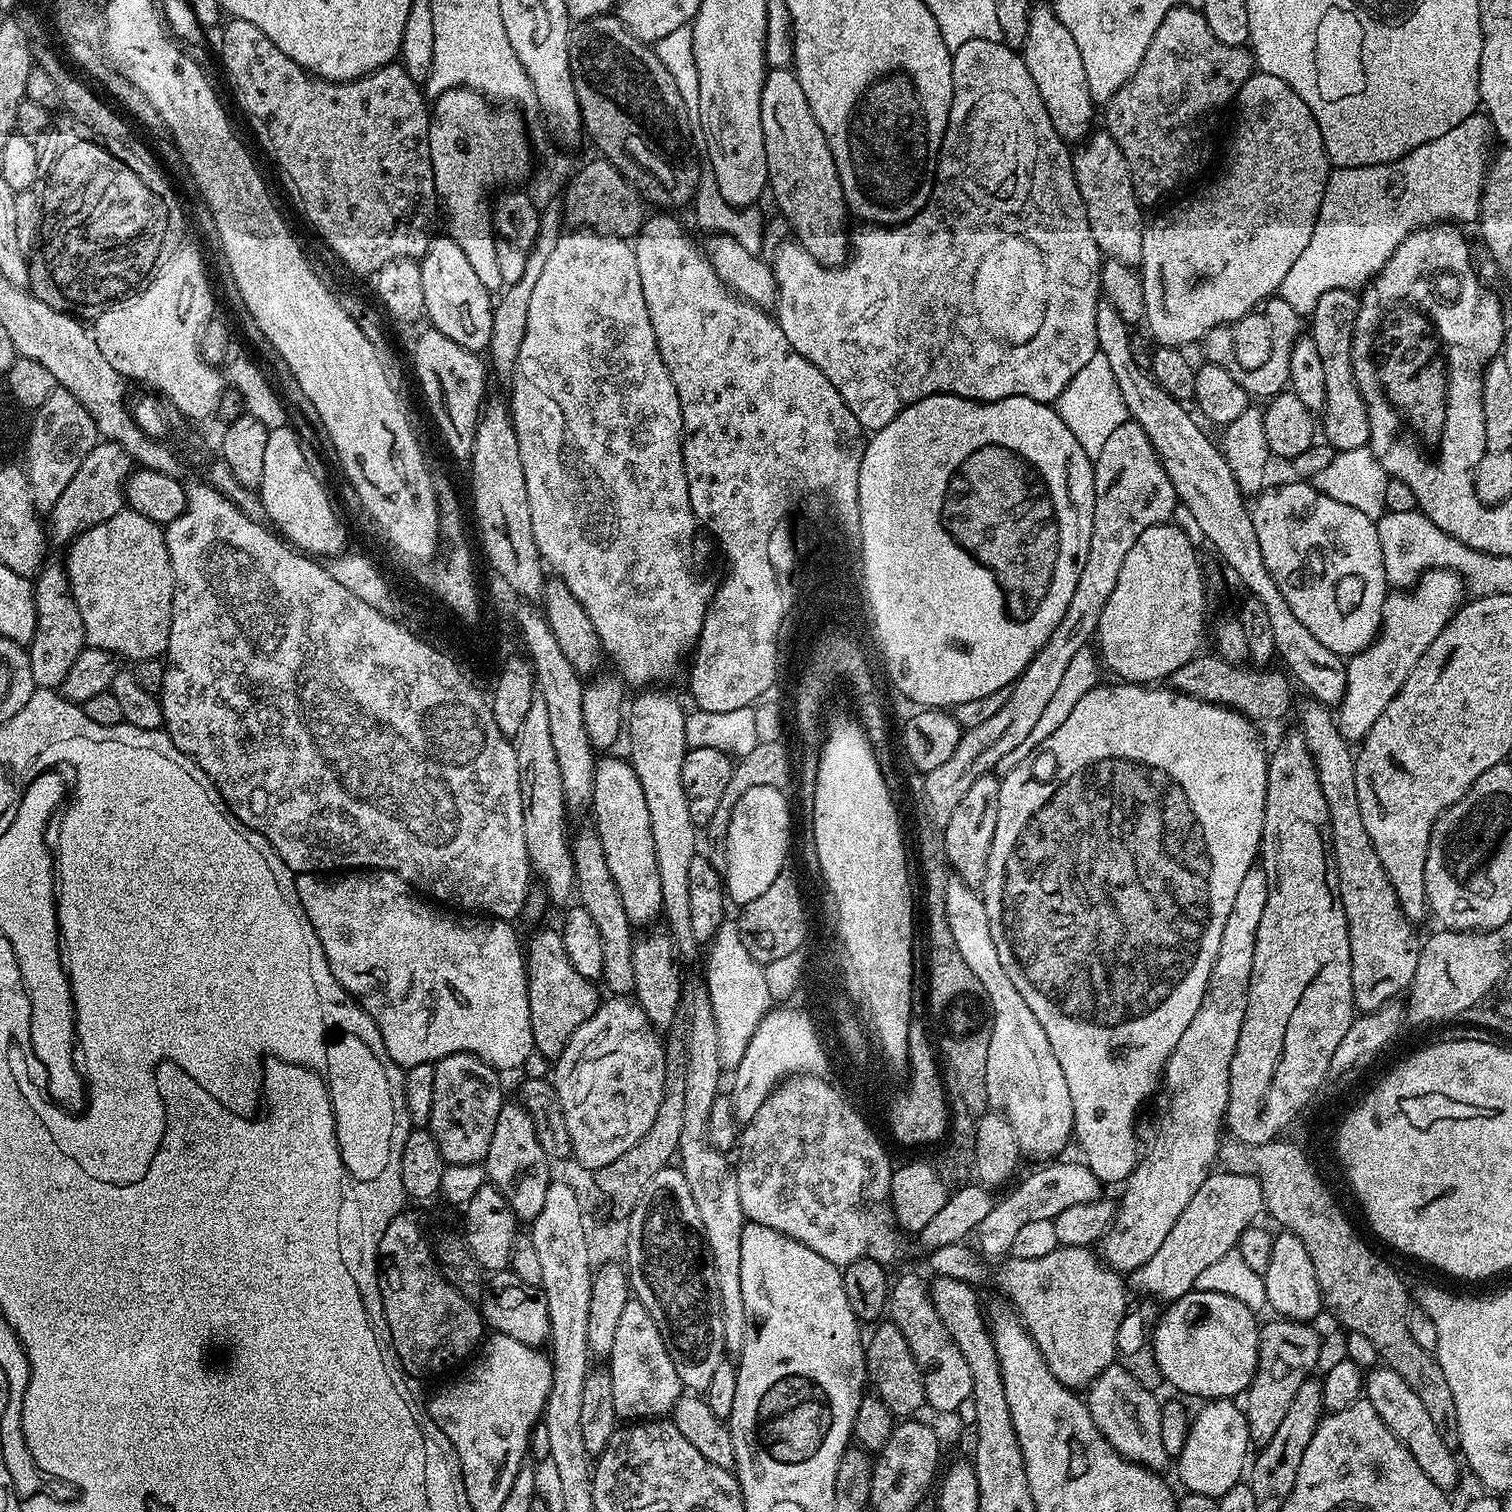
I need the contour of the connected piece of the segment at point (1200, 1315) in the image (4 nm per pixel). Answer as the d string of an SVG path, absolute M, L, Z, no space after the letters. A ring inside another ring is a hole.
M1193 1290L1182 1298L1171 1301L1159 1313L1152 1330L1152 1349L1165 1381L1173 1384L1185 1397L1201 1396L1201 1401L1226 1400L1247 1393L1258 1366L1261 1325L1256 1324L1257 1313L1248 1309L1237 1298L1226 1294Z

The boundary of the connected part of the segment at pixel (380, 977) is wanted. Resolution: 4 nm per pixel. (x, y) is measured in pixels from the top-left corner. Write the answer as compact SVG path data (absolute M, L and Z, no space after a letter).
M385 868L348 870L343 874L301 872L296 876L296 889L298 890L298 898L302 902L302 910L306 910L306 918L310 918L310 926L314 926L314 934L318 934L318 942L322 942L322 950L326 954L326 962L330 966L334 978L338 978L340 985L359 1004L364 1005L370 1018L382 1034L386 1054L395 1062L397 1068L407 1070L419 1064L435 1065L437 1060L446 1058L450 1054L469 1052L477 1056L482 1062L489 1064L493 1070L504 1073L510 1071L511 1068L522 1067L531 1056L534 1056L534 1034L530 1030L526 952L522 947L522 940L516 937L516 932L512 929L513 925L509 921L477 918L472 914L455 916L452 913L455 911L445 910L443 907L429 902L423 895L417 894L411 884L406 883L398 874Z

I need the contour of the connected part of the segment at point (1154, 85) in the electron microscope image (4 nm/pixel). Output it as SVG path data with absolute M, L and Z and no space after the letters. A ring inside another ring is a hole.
M1199 7L1171 8L1162 18L1162 26L1154 34L1136 73L1106 102L1103 127L1118 142L1132 175L1134 194L1142 206L1156 204L1179 184L1200 172L1204 164L1204 116L1235 101L1244 83L1254 71L1254 57L1247 47L1228 46L1220 42L1206 26Z

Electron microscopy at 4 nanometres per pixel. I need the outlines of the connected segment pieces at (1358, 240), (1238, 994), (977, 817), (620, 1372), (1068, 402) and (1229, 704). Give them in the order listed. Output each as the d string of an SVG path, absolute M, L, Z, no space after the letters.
M1473 114L1458 122L1454 130L1446 130L1442 138L1418 146L1393 164L1336 168L1328 177L1322 206L1318 210L1318 222L1314 222L1314 234L1310 234L1306 250L1298 254L1294 266L1290 266L1286 278L1282 278L1279 299L1290 302L1301 318L1311 317L1314 306L1318 306L1318 298L1322 298L1326 290L1363 289L1411 232L1437 222L1475 221L1480 215L1484 178L1490 163L1488 139L1493 139L1493 136L1494 129L1487 115Z
M1253 866L1246 870L1242 883L1238 885L1238 894L1234 894L1234 906L1230 906L1230 915L1226 917L1226 926L1222 926L1222 942L1218 942L1218 954L1206 982L1206 994L1194 1014L1190 1026L1178 1038L1178 1046L1170 1054L1164 1067L1162 1088L1168 1091L1168 1113L1142 1159L1129 1171L1123 1181L1124 1193L1120 1204L1115 1205L1112 1224L1098 1241L1098 1255L1109 1268L1121 1274L1130 1274L1138 1270L1162 1247L1166 1234L1178 1222L1182 1210L1190 1206L1190 1198L1198 1191L1198 1186L1206 1182L1220 1155L1222 1129L1228 1115L1228 1094L1230 1092L1230 1062L1238 1046L1238 1034L1242 1030L1242 1018L1246 1018L1250 974L1254 970L1254 938L1258 938L1258 922L1262 922L1262 910L1266 910L1266 874L1263 867Z
M985 774L974 779L970 790L966 791L958 806L954 806L949 824L944 830L944 853L948 855L949 869L959 879L973 886L983 885L989 844L994 836L1000 780L993 776Z
M630 1298L626 1302L626 1310L622 1310L622 1319L618 1322L614 1350L610 1357L614 1410L624 1422L664 1418L670 1412L670 1396L668 1400L668 1388L660 1384L660 1368L656 1364L648 1364L648 1328L650 1332L646 1306L642 1306L639 1300Z
M1097 351L1082 370L1062 390L1062 394L1054 401L1056 413L1066 422L1070 434L1086 450L1086 454L1093 462L1102 454L1104 443L1110 439L1110 434L1122 426L1122 422L1129 420L1126 402L1122 402L1122 393L1118 390L1118 382L1110 370L1110 362L1106 362L1106 354Z
M1197 654L1193 660L1186 662L1186 666L1178 666L1170 678L1171 687L1187 696L1221 704L1223 708L1233 708L1253 722L1280 720L1287 714L1292 704L1294 684L1283 671L1271 672L1273 669L1268 666L1259 668L1231 664L1215 654L1204 655Z

